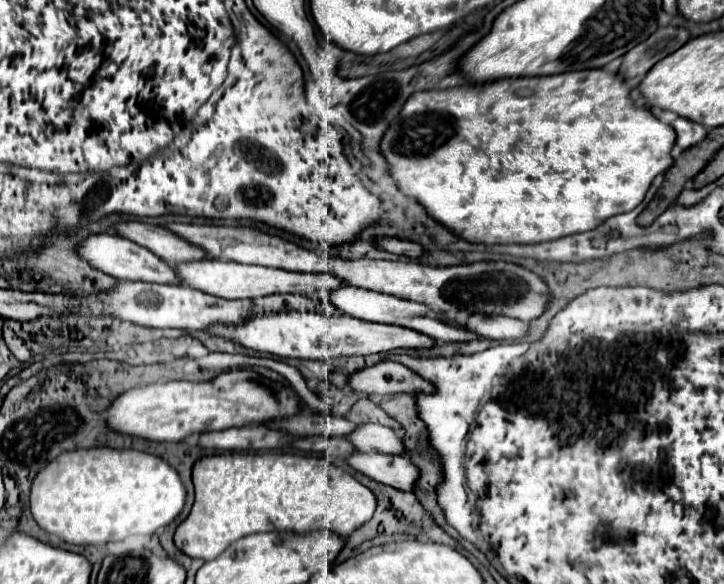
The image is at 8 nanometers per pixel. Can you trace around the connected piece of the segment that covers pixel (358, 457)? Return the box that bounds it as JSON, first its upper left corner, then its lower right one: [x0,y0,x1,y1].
[349,452,421,492]

